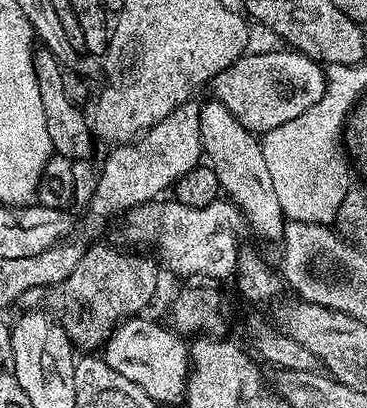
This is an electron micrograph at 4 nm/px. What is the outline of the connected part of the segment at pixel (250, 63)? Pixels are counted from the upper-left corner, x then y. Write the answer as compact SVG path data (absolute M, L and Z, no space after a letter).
M299 50L288 51L292 52L264 52L261 56L245 54L210 81L210 88L216 91L215 99L229 108L247 132L263 134L278 126L286 126L286 122L294 122L294 118L306 114L306 110L310 110L324 96L325 69L311 56L306 56Z

